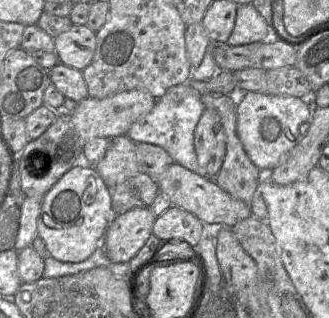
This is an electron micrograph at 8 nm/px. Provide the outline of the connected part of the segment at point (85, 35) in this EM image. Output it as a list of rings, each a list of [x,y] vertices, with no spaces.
[[[72,24],[54,38],[54,45],[54,51],[60,63],[82,71],[94,56],[96,32],[86,24]]]

